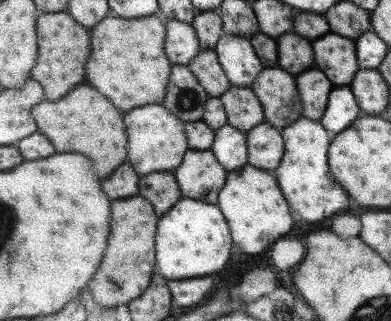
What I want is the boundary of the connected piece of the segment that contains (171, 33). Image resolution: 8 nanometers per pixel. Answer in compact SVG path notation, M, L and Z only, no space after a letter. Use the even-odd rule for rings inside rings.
M164 20L166 23L166 56L170 63L185 66L201 51L197 34L192 24L178 20Z

